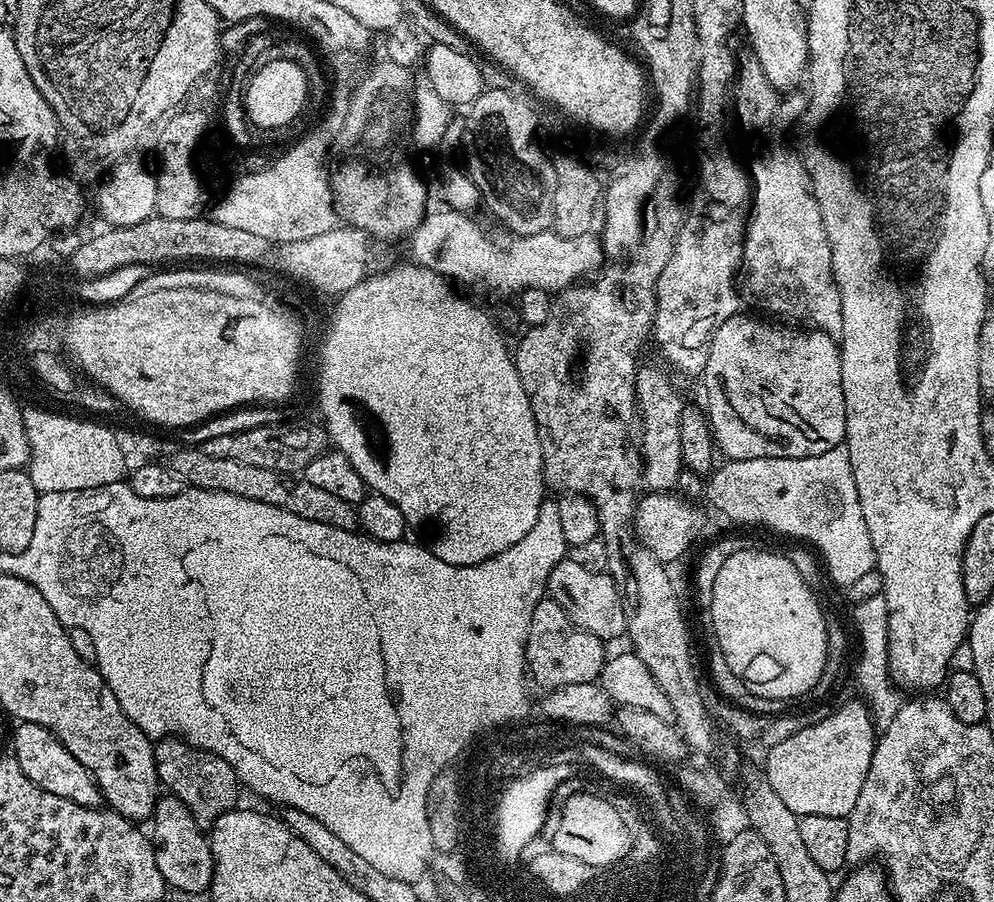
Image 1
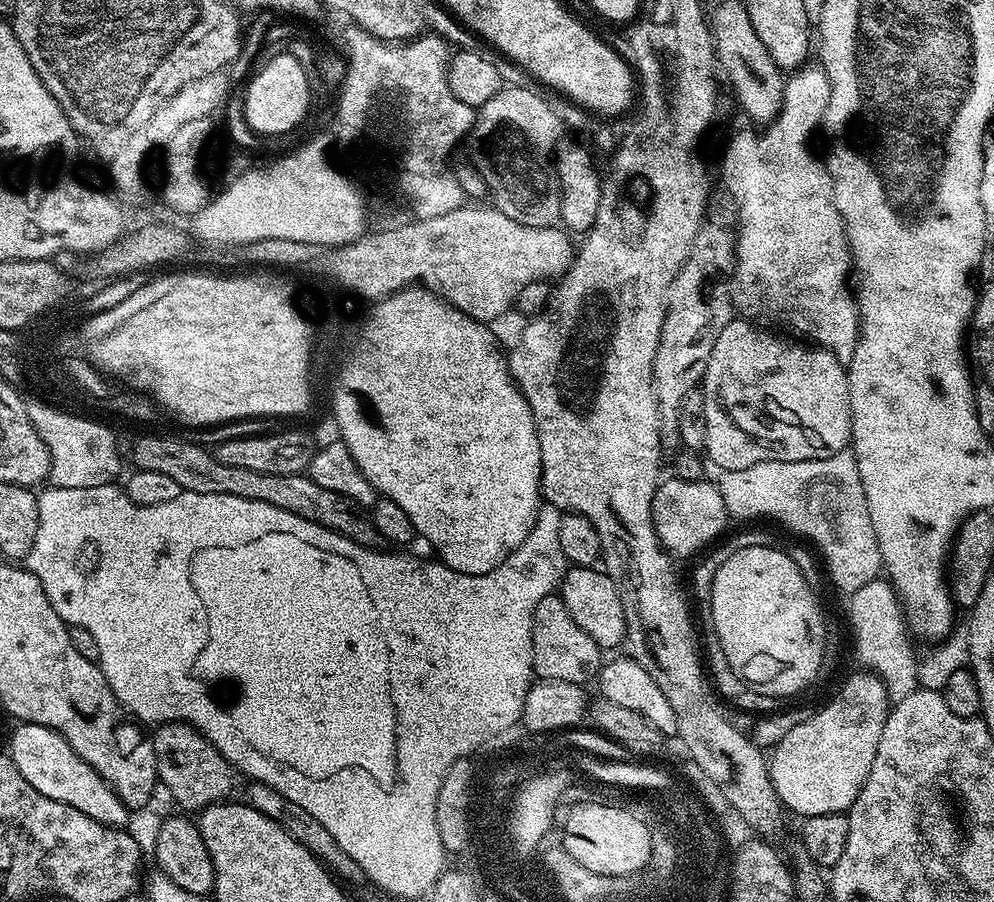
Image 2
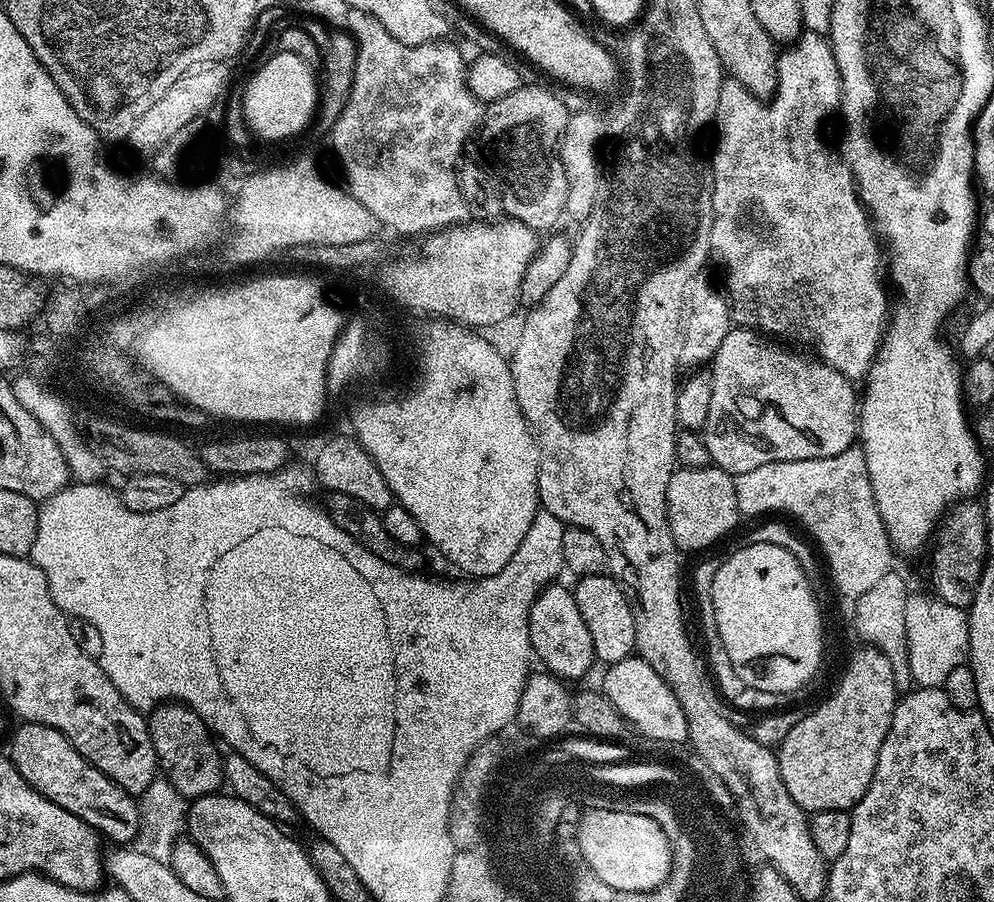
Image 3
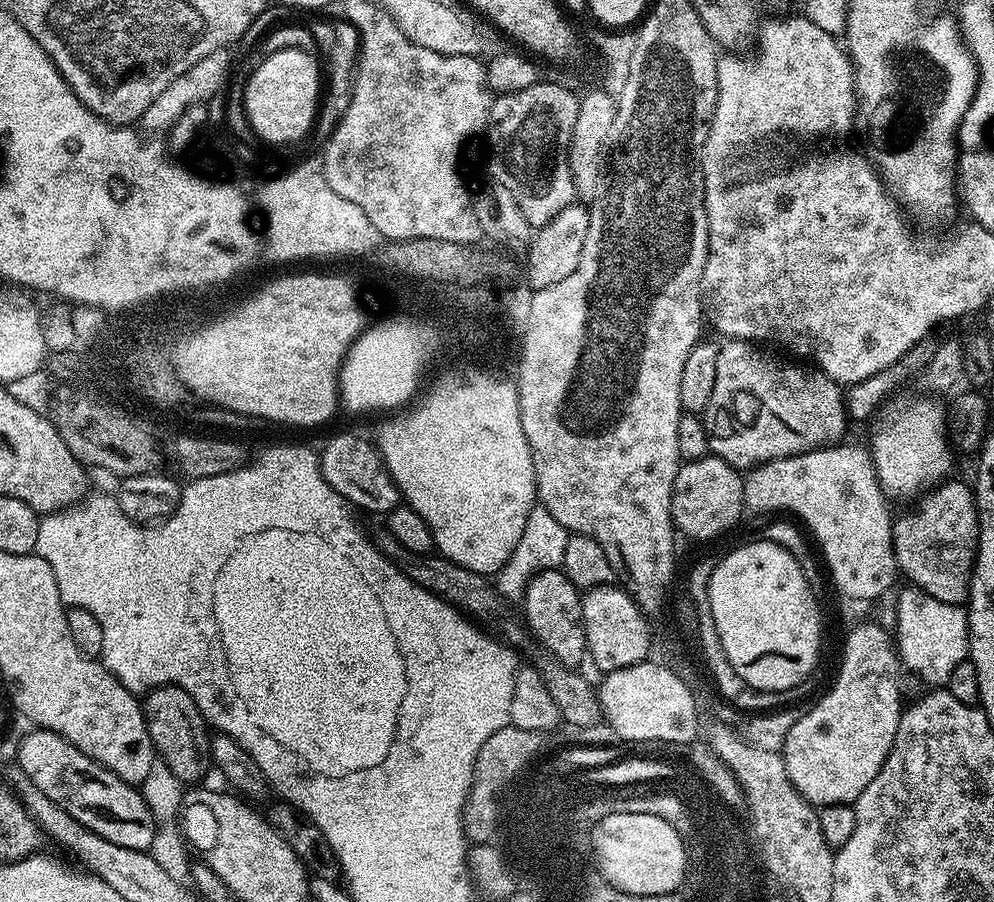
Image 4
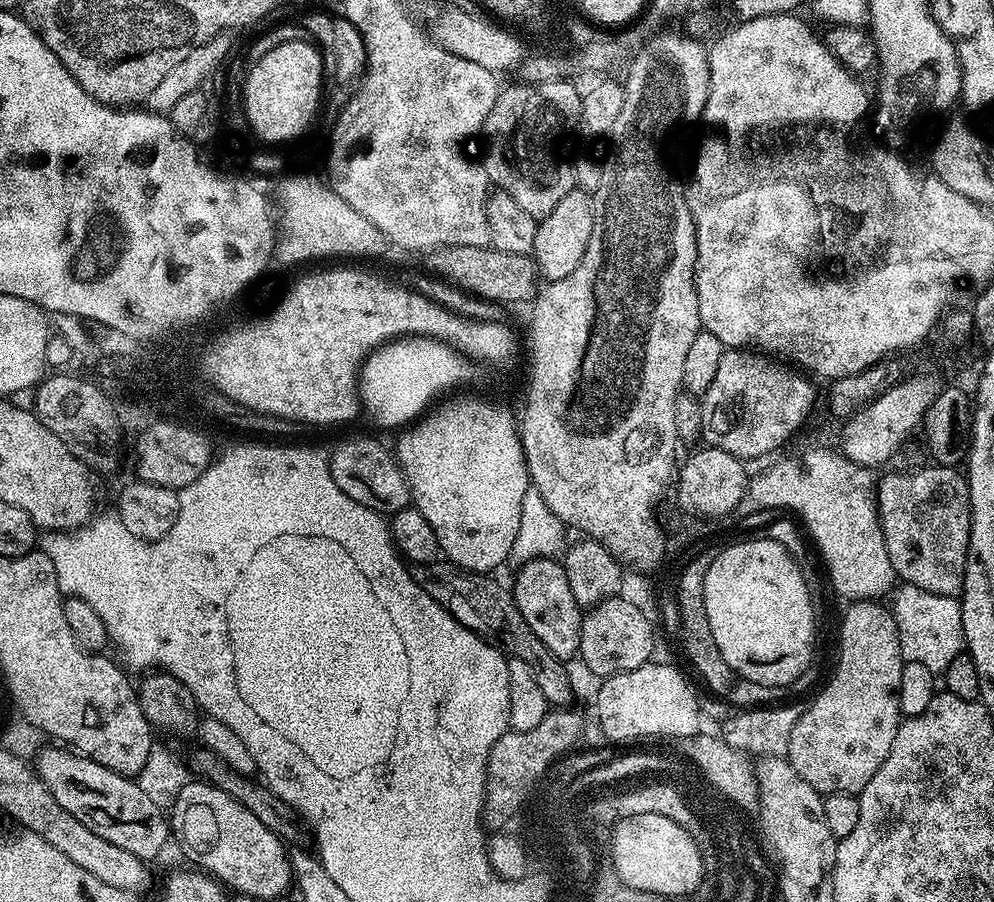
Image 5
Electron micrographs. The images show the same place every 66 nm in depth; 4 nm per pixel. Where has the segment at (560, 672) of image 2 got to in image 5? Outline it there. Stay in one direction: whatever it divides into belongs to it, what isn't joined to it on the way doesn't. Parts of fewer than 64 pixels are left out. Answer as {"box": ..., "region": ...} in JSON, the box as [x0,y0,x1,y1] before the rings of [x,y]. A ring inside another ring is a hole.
{"box":[510,556,582,658],"region":[[[537,556],[519,565],[516,585],[510,591],[516,599],[518,610],[522,610],[522,618],[526,618],[526,626],[542,638],[546,650],[561,658],[575,657],[580,650],[580,621],[582,609],[570,591],[570,582],[566,579],[566,570],[559,559],[550,556]]]}

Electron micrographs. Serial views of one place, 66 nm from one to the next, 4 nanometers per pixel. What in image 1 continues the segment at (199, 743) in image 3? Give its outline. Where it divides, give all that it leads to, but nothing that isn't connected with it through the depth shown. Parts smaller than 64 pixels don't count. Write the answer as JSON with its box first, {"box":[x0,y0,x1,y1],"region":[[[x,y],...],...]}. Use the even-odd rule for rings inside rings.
{"box":[155,738,242,830],"region":[[[165,738],[155,741],[156,777],[161,785],[169,784],[171,795],[179,796],[189,807],[190,814],[194,816],[197,826],[202,830],[211,829],[217,818],[222,814],[233,811],[237,807],[236,799],[242,793],[242,785],[237,780],[234,770],[222,758],[214,753],[207,752],[185,740]]]}

